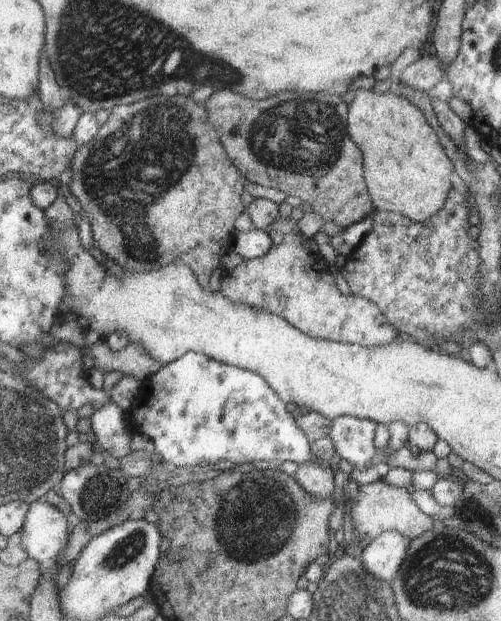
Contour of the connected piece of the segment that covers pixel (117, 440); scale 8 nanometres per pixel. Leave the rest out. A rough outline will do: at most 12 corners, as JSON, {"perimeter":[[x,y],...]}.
{"perimeter":[[115,402],[90,420],[99,449],[117,460],[134,452],[125,412]]}

